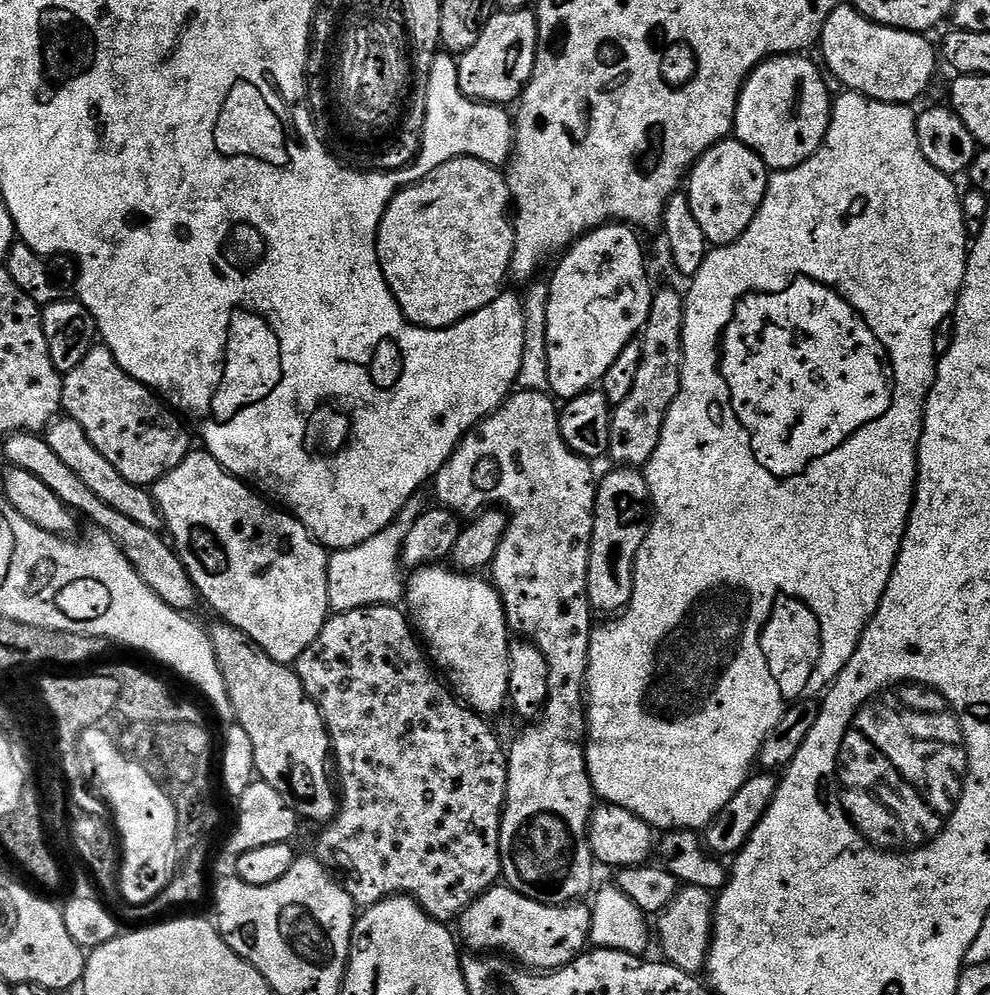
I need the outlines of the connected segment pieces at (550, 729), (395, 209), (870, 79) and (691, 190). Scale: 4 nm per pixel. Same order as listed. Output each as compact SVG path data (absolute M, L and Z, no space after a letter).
M523 390L513 391L512 395L504 401L504 405L491 416L486 417L481 424L476 424L460 440L456 452L438 470L434 478L436 484L435 503L441 508L446 508L450 512L455 512L457 517L471 518L477 512L484 511L485 508L499 506L508 513L508 529L498 546L498 554L490 566L491 583L494 585L496 593L500 595L500 600L504 603L504 616L508 620L508 627L517 637L523 638L529 644L534 645L546 658L548 669L550 670L550 694L548 703L544 705L544 715L539 720L529 723L528 728L516 741L512 748L507 749L508 757L508 796L504 800L504 815L502 816L502 830L500 831L500 853L502 854L502 880L505 885L518 894L526 894L526 898L534 898L543 904L559 904L561 906L580 902L585 899L584 895L592 888L592 847L588 841L588 821L592 819L594 805L598 797L592 790L592 783L588 777L588 759L584 757L586 747L586 737L588 735L588 714L586 711L586 685L588 683L588 651L590 650L590 638L594 627L594 609L588 600L588 559L590 558L590 542L594 534L594 510L596 509L596 485L598 476L592 473L594 468L593 461L587 460L585 456L574 454L570 446L562 438L560 429L560 408L557 401L548 392L530 392Z
M456 156L450 162L438 166L437 170L432 170L426 178L417 184L411 184L396 193L394 199L387 206L383 214L383 220L379 226L379 234L376 239L376 249L378 250L380 269L391 286L392 295L395 297L402 309L403 314L412 324L422 328L448 328L450 325L464 320L478 309L485 308L500 294L499 286L504 278L507 279L511 271L513 258L513 246L516 241L515 225L510 217L511 196L509 194L508 179L505 173L493 164L482 162L480 159L470 158L469 156Z
M844 2L841 3L840 7L834 10L834 14L830 14L830 18L826 18L826 26L820 35L818 49L820 48L821 54L824 55L825 65L823 64L823 67L827 69L827 71L830 73L830 76L830 71L832 71L833 77L831 76L831 79L833 81L836 79L838 83L844 84L840 86L843 86L845 89L847 89L847 91L857 92L858 94L868 97L870 100L881 100L887 104L907 104L912 106L915 105L915 100L918 99L919 96L931 86L932 79L934 79L936 76L936 60L938 64L938 52L934 47L934 44L932 48L932 44L930 41L928 41L928 39L929 37L927 35L921 34L919 32L907 32L904 28L891 28L885 24L876 24L872 20L868 20L856 8L852 7L851 3Z
M735 138L720 140L710 146L710 150L706 150L706 154L692 165L686 180L688 201L709 245L733 244L746 226L754 222L754 214L758 214L762 198L766 198L769 175L770 170L762 158L754 154L750 146Z

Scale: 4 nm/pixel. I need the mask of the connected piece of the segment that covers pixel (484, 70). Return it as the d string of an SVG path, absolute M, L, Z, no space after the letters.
M520 8L517 12L500 12L489 16L482 34L468 52L459 57L458 86L462 94L483 104L512 106L519 101L530 82L536 57L538 26L535 11Z

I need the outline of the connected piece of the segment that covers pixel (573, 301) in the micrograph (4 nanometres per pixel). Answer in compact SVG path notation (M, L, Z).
M623 222L605 224L602 228L587 232L559 257L559 260L561 259L560 265L557 266L556 273L553 274L552 278L550 277L547 281L549 286L549 309L546 317L546 352L549 355L550 392L557 401L567 402L573 400L575 396L580 396L583 392L595 389L603 381L606 370L610 370L610 366L614 366L618 354L622 354L622 350L626 350L626 346L630 341L637 339L644 331L644 324L650 314L654 288L653 285L648 285L648 268L644 265L644 248L640 245L640 240L635 234L637 235L629 225Z

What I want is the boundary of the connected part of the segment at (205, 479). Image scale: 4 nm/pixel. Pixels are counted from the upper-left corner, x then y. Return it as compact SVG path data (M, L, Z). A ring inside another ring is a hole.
M207 450L196 451L189 451L181 464L174 466L170 474L163 476L154 485L163 527L166 532L168 528L167 535L180 561L186 566L203 603L205 600L217 612L216 616L221 621L244 631L270 658L284 665L295 665L302 650L306 650L306 646L318 638L330 615L329 553L295 516L273 506L244 481L237 480Z

